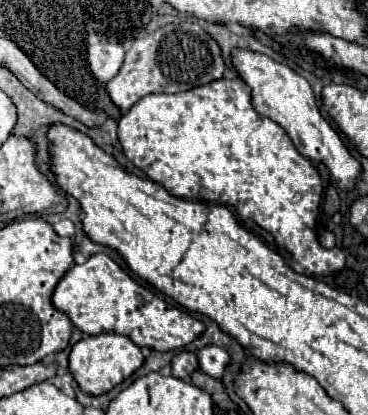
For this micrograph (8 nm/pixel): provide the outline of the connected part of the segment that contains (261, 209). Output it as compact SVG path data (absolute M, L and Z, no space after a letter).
M222 78L180 94L148 94L120 118L118 140L124 156L148 174L150 180L164 186L172 196L206 204L222 204L234 210L240 220L254 220L260 228L274 236L278 248L292 256L290 266L298 274L324 278L344 268L346 257L343 249L322 248L314 232L324 192L318 170L312 162L298 154L282 126L254 110L250 88L242 80Z

